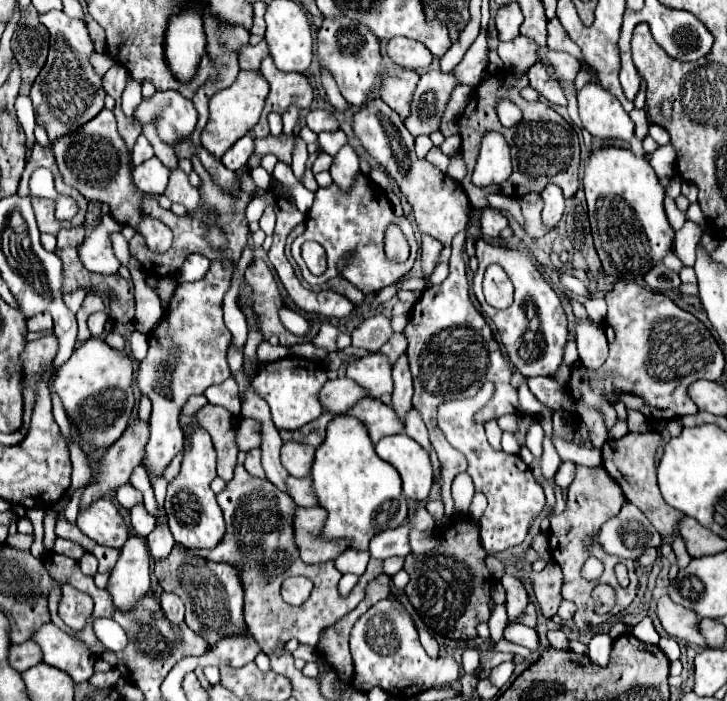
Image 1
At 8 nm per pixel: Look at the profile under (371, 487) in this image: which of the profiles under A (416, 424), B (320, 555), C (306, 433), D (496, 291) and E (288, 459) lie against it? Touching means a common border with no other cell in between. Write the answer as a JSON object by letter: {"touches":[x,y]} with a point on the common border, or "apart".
{"A":"apart","B":{"touches":[323,525]},"C":{"touches":[325,431]},"D":"apart","E":{"touches":[312,462]}}

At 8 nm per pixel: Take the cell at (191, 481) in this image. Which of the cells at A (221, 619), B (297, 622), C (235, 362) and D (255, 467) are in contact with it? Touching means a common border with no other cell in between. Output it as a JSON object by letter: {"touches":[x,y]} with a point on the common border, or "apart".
{"A":{"touches":[183,546]},"B":{"touches":[224,532]},"C":"apart","D":"apart"}

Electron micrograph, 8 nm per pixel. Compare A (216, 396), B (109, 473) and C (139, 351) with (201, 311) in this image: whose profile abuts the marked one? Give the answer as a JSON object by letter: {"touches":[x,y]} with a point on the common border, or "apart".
{"A":{"touches":[216,383]},"B":{"touches":[146,442]},"C":{"touches":[147,350]}}

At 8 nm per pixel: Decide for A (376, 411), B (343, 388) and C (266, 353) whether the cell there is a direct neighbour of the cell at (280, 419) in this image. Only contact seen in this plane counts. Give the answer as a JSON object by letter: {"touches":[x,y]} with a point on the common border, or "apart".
{"A":"apart","B":{"touches":[319,397]},"C":{"touches":[274,361]}}

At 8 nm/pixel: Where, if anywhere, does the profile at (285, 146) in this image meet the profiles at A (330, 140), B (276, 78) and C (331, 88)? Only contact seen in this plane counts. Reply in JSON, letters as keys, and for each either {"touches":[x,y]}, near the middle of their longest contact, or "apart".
{"A":"apart","B":{"touches":[261,137]},"C":"apart"}

